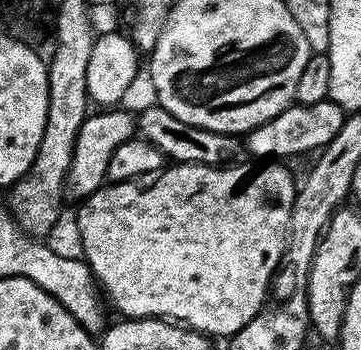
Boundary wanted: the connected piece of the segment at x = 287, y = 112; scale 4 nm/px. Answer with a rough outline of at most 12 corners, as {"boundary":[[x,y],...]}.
{"boundary":[[330,100],[292,104],[245,135],[259,160],[318,152],[341,132]]}

